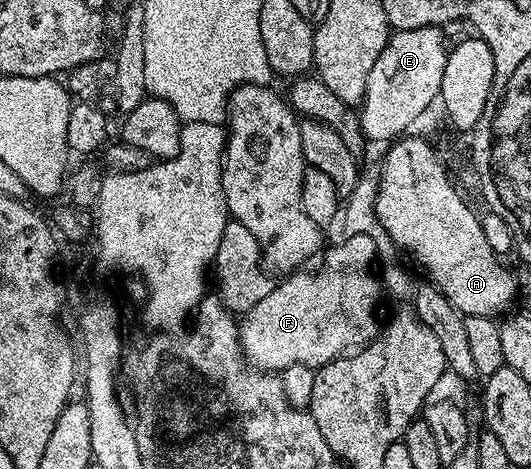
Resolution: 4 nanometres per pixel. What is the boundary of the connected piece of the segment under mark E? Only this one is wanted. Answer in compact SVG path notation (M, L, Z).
M435 25L422 29L393 30L388 43L378 53L374 69L370 69L370 81L366 81L363 103L359 104L360 128L365 140L391 144L401 138L411 123L424 115L424 110L437 102L442 73L446 70L449 48L444 47L444 35Z

